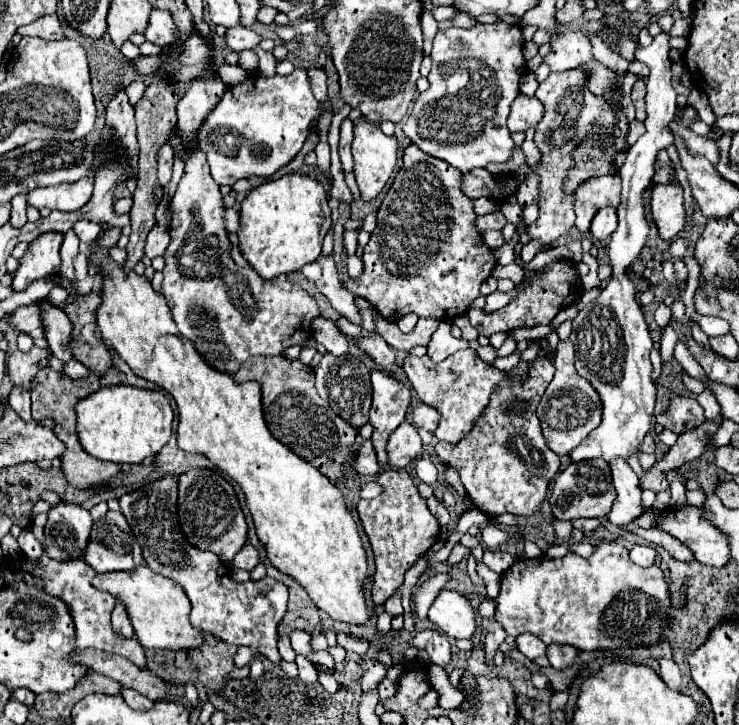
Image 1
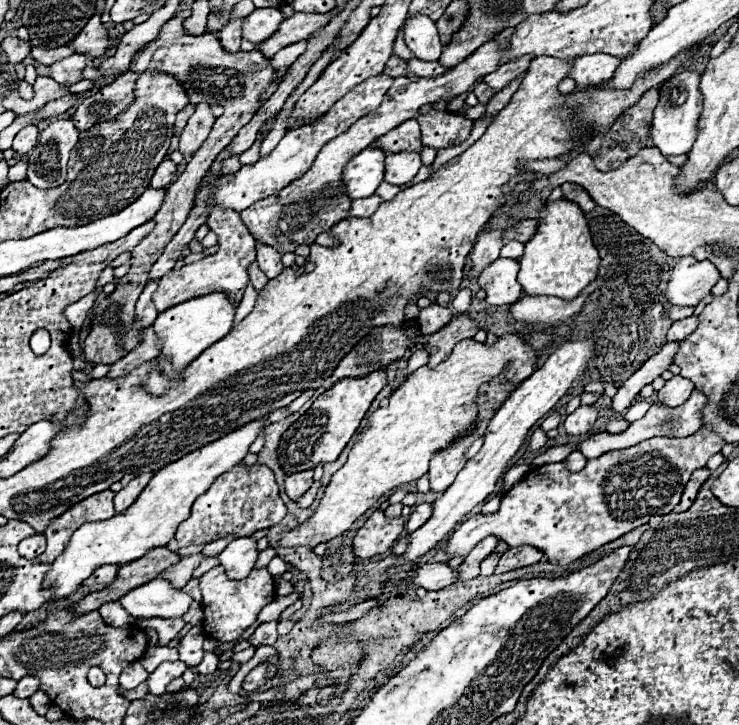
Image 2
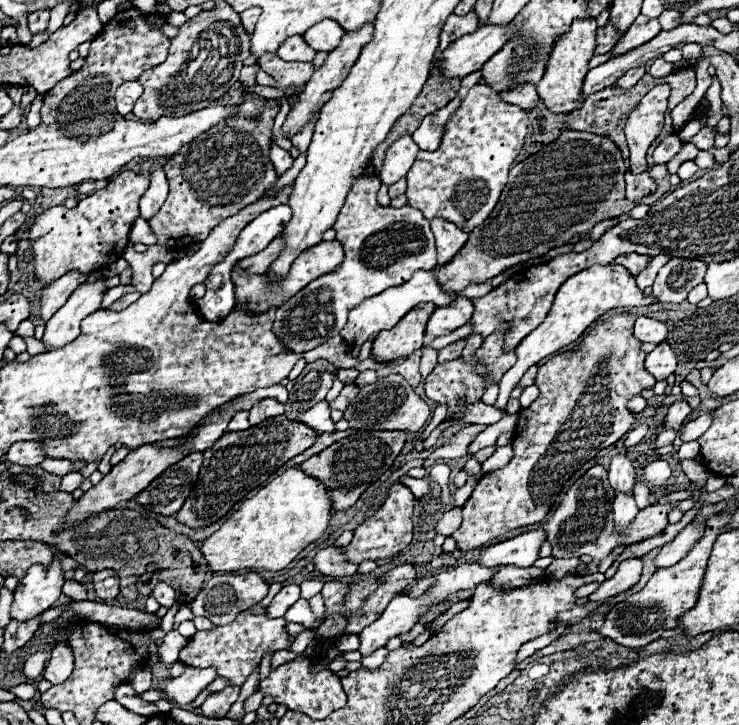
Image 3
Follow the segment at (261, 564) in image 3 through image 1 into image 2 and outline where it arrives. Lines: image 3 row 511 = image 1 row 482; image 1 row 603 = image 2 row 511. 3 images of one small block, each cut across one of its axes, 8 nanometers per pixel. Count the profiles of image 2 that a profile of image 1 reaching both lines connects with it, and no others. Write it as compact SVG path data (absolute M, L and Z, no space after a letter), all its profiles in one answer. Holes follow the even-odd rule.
M536 332L528 338L506 334L492 346L468 338L458 342L452 354L434 370L422 366L410 374L406 382L388 398L388 406L380 406L368 416L366 428L354 442L346 464L334 472L314 514L298 524L298 528L286 532L278 540L278 546L314 548L328 542L350 530L352 522L358 520L390 488L400 488L402 484L424 476L432 454L446 448L446 444L456 440L458 434L466 432L474 424L478 416L478 386L504 372L506 364L510 364L506 370L510 382L526 380L536 368L540 354L538 350L544 350L552 338L552 332Z

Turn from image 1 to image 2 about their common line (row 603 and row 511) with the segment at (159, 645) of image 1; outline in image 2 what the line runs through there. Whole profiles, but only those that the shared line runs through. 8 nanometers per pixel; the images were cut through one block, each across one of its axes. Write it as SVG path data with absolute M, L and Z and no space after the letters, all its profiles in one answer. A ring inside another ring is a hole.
M266 418L254 420L228 436L214 440L214 444L206 444L204 448L186 454L182 460L176 460L174 464L168 464L166 468L158 470L150 484L142 490L138 500L126 508L126 512L114 514L108 520L96 520L82 524L70 538L64 552L52 562L50 572L44 576L44 590L52 590L54 598L66 598L72 592L80 588L80 584L92 576L92 572L104 564L130 564L138 560L144 552L166 546L174 534L180 522L184 522L190 516L190 506L198 496L202 496L210 484L222 474L234 468L242 462L242 458L248 454L248 446L254 442L258 432L262 430L262 422Z

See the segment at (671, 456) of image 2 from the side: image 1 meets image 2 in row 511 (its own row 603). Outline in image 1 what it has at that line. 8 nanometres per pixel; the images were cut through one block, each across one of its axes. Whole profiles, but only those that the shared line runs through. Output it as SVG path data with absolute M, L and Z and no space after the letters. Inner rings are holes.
M598 544L592 558L580 558L578 554L566 554L564 558L522 558L516 560L500 582L500 594L496 596L496 620L510 636L524 632L536 634L546 644L568 644L578 650L616 650L616 648L644 648L660 644L670 628L672 596L668 588L666 572L652 564L642 568L628 556L628 548L620 544Z

